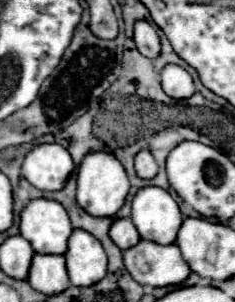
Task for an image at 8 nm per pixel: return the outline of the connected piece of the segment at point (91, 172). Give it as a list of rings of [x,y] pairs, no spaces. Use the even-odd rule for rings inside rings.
[[[91,151],[77,171],[77,203],[95,217],[113,217],[125,203],[129,193],[129,179],[119,159],[109,151]]]

